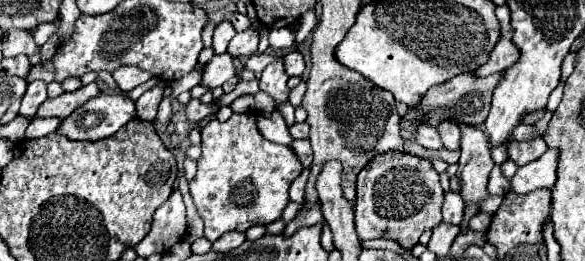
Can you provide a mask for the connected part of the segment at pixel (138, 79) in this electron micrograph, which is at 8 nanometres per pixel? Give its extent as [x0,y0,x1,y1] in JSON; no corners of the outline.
[113,66,153,92]

